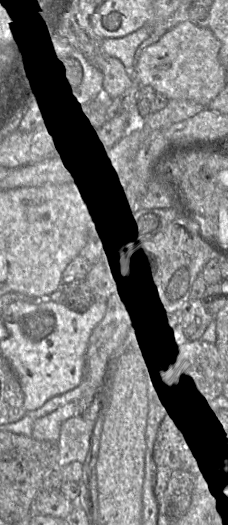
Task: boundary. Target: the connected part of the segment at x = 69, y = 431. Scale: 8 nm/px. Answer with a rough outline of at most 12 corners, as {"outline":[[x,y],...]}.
{"outline":[[80,415],[62,423],[58,467],[85,461],[94,424]]}

